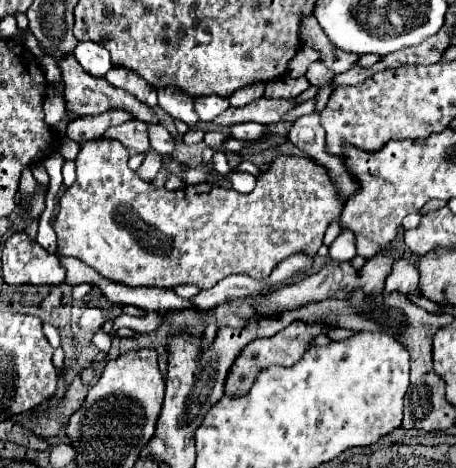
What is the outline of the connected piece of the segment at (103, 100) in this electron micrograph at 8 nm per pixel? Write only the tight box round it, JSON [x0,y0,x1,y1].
[53,58,159,138]

